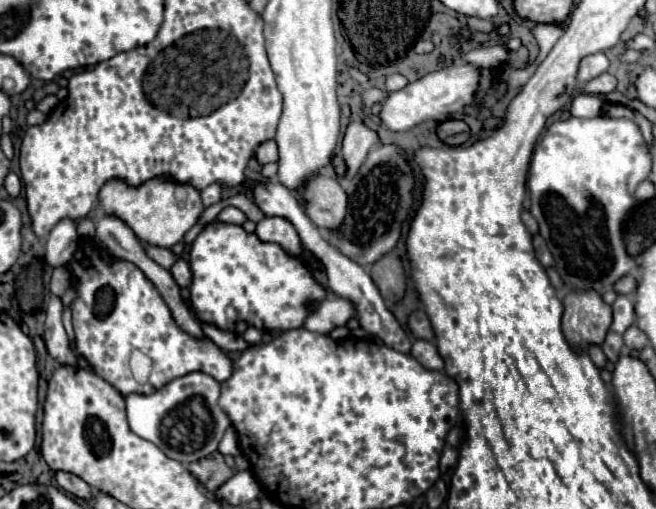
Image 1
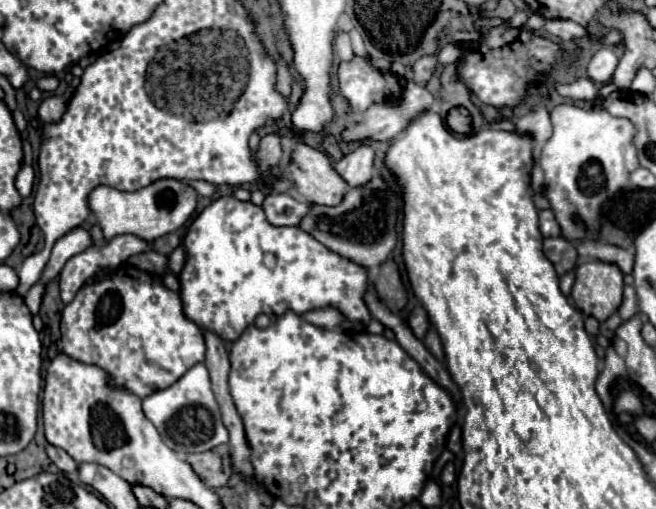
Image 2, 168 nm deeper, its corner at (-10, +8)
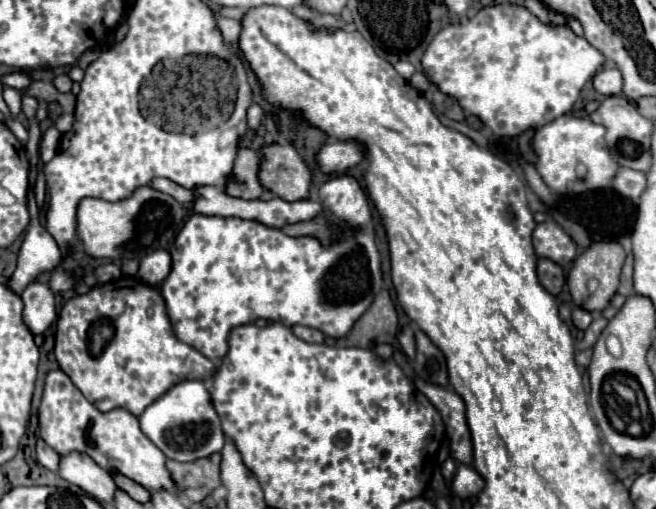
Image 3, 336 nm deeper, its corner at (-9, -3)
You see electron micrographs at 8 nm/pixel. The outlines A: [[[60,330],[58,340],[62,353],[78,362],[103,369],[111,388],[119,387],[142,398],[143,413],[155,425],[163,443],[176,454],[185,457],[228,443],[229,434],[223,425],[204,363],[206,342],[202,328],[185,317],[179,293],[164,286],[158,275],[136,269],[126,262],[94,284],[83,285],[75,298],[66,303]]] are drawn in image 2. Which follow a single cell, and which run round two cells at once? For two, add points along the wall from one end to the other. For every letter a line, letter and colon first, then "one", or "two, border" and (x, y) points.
A: two, border (203, 363), (195, 363), (167, 387), (151, 392), (142, 399)

